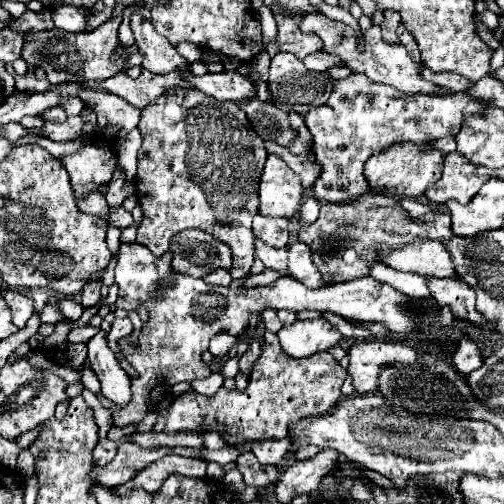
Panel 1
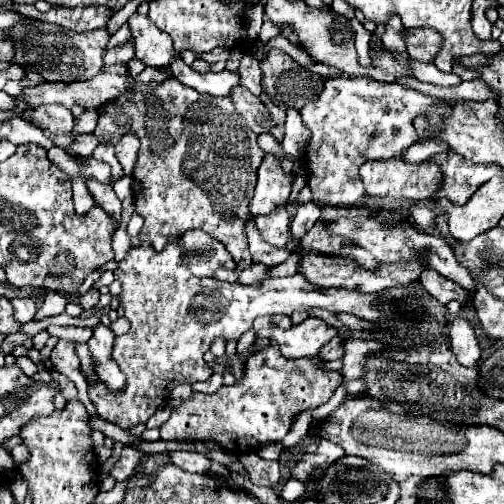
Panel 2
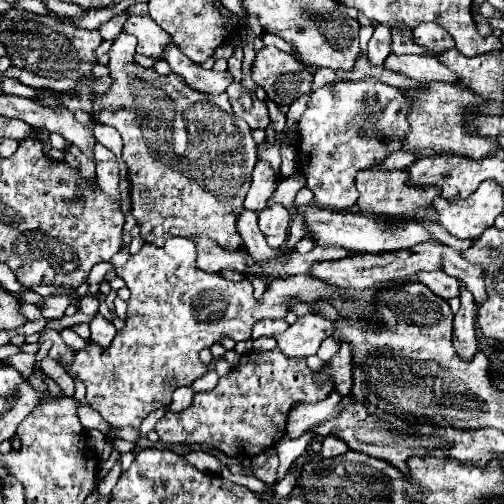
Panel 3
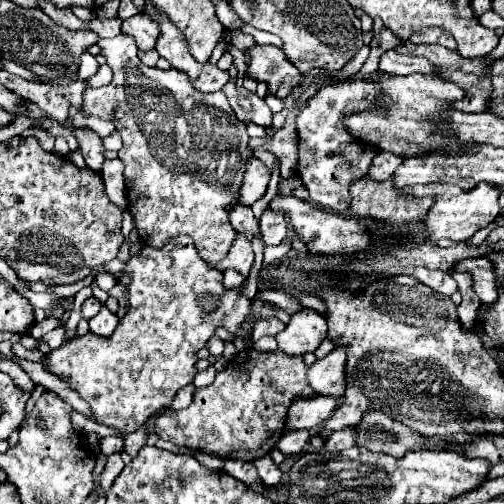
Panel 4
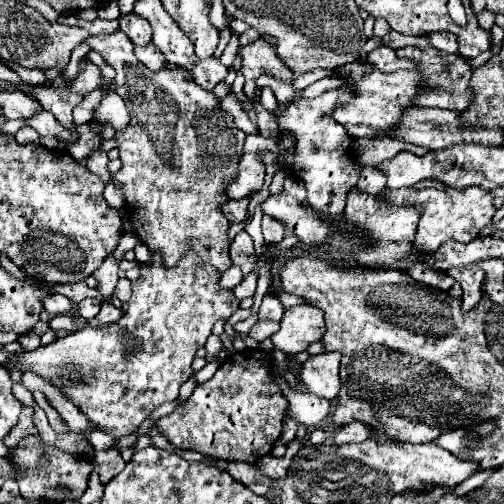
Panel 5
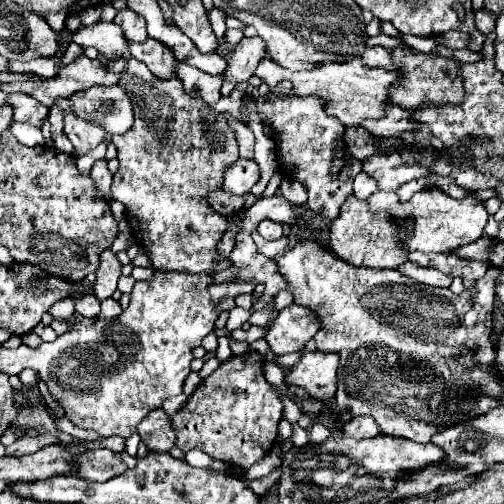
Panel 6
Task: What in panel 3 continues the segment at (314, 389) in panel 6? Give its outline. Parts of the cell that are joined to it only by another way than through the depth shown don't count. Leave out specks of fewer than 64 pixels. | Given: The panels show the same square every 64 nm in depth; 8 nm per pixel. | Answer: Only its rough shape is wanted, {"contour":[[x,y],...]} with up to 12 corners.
{"contour":[[342,344],[320,380],[332,380],[342,396],[352,394],[354,362],[350,344]]}

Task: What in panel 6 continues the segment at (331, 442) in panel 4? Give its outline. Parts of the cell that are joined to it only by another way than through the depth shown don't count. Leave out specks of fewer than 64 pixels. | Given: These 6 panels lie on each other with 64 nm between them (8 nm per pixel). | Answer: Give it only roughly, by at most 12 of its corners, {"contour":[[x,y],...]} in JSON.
{"contour":[[368,416],[352,418],[342,426],[342,436],[362,440],[380,434]]}

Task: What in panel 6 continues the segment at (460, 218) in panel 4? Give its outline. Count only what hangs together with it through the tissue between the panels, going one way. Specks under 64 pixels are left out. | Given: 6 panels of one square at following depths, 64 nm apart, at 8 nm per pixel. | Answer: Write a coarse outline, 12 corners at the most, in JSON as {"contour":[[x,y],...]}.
{"contour":[[440,190],[400,202],[394,192],[368,198],[396,220],[414,216],[410,250],[446,252],[478,240],[482,200]]}

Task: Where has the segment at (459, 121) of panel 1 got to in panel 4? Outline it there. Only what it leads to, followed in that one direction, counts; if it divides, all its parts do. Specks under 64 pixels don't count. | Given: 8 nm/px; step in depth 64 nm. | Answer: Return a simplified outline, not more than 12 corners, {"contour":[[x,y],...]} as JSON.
{"contour":[[372,80],[324,86],[298,116],[308,202],[344,214],[376,148],[342,124],[382,106]]}

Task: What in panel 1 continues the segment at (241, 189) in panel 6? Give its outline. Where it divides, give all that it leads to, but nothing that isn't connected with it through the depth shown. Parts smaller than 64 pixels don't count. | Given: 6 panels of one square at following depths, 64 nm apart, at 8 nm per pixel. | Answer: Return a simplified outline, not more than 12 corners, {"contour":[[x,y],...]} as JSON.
{"contour":[[270,154],[260,180],[260,210],[296,218],[304,188],[288,164]]}

